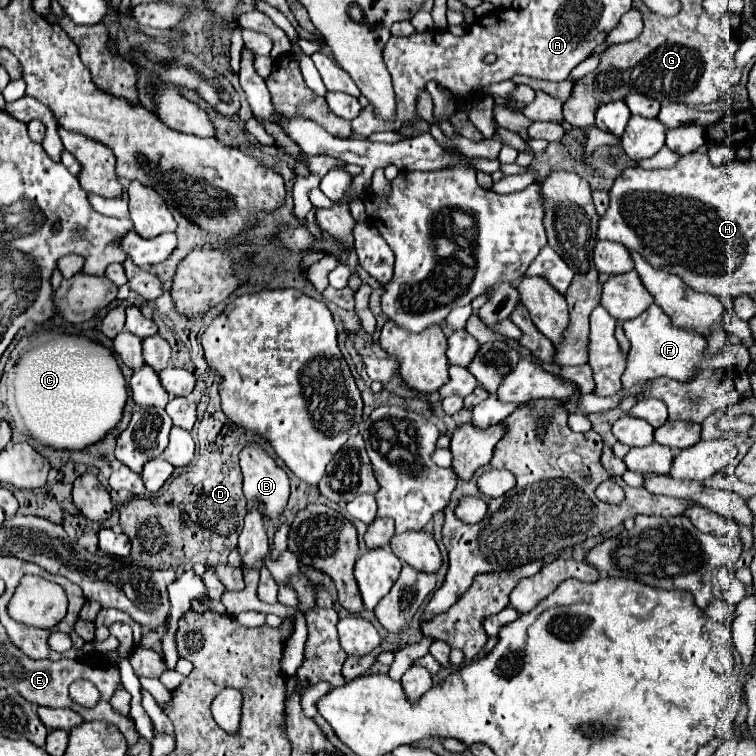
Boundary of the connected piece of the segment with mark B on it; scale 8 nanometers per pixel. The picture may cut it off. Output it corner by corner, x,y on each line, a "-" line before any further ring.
247,446
241,452
239,464
241,464
241,470
243,470
243,494
245,494
245,500
247,500
247,508
263,512
265,520
277,520
279,514
285,510
287,498
289,498
287,474
259,446

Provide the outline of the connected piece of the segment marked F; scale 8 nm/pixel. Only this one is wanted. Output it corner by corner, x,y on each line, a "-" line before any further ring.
651,304
637,318
623,322
623,330
631,342
631,350
627,356
627,368
621,376
621,382
625,388
637,382
643,382
645,378
659,378
659,376
667,376
679,382
689,380
693,374
693,368
701,362
701,352
707,346
705,338
671,326
669,318
657,304

